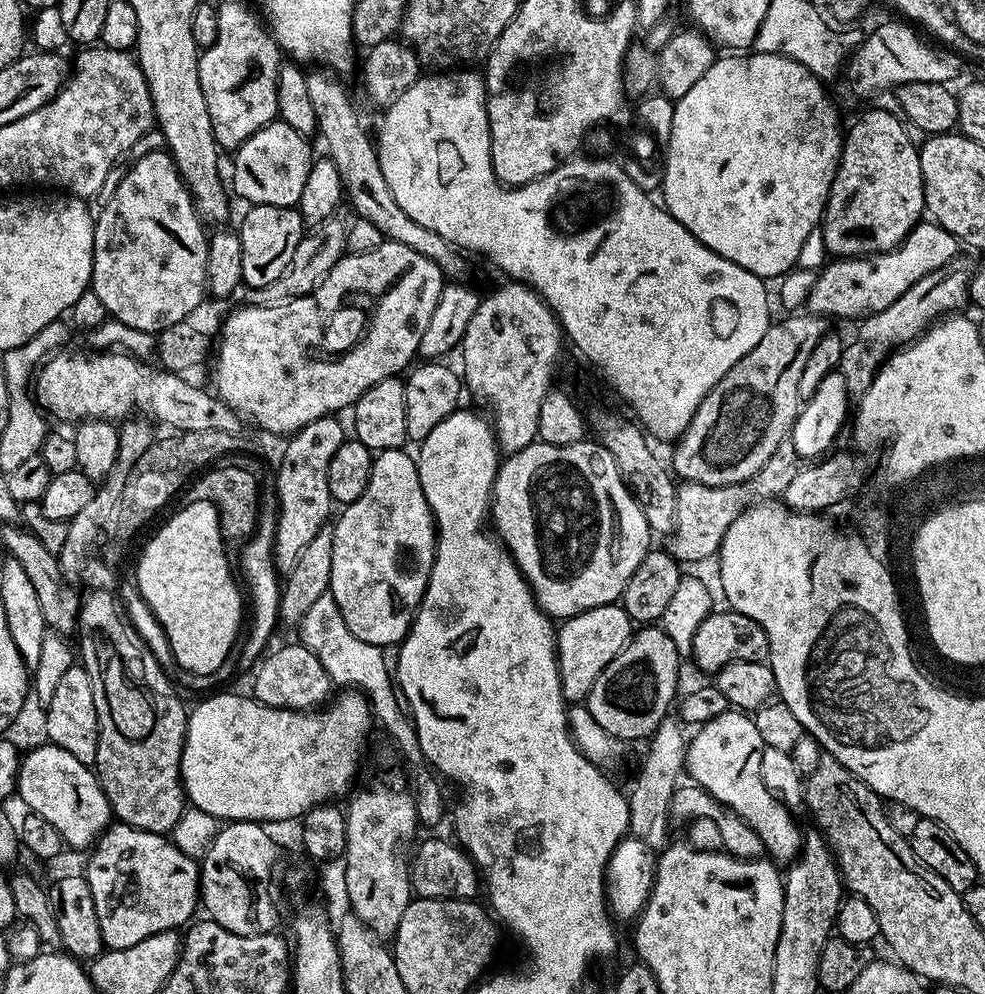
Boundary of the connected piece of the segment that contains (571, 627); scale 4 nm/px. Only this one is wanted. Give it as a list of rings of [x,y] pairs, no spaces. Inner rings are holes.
[[[619,603],[586,610],[559,625],[556,634],[556,665],[560,667],[560,689],[564,692],[565,701],[580,702],[587,697],[588,691],[598,678],[598,674],[602,674],[602,670],[606,670],[606,666],[610,666],[610,662],[614,662],[616,655],[628,645],[628,639],[631,638],[633,631],[634,622]]]

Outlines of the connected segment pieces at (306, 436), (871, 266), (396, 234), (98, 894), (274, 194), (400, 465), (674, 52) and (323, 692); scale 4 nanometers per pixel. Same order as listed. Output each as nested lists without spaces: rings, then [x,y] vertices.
[[[335,415],[323,416],[291,433],[286,450],[280,456],[280,463],[275,465],[275,507],[278,511],[273,558],[281,573],[294,570],[302,550],[306,550],[307,544],[314,539],[314,534],[325,528],[333,515],[334,501],[330,485],[326,482],[326,473],[330,467],[330,458],[334,458],[338,446],[342,446],[346,438],[346,428],[344,432],[343,426],[336,420],[339,419]]]
[[[921,222],[910,230],[908,237],[897,248],[892,248],[888,252],[875,252],[872,256],[829,259],[824,267],[816,272],[816,284],[810,290],[806,303],[807,311],[825,318],[872,316],[876,312],[886,310],[886,306],[890,306],[895,300],[902,298],[902,294],[906,294],[906,290],[910,290],[910,286],[914,286],[919,280],[926,278],[926,274],[939,272],[951,260],[957,259],[956,248],[958,249],[958,242],[945,228],[938,226],[935,222]]]
[[[328,70],[309,71],[306,90],[310,94],[310,102],[314,105],[314,118],[319,135],[321,137],[324,135],[328,139],[327,159],[332,160],[334,166],[338,166],[345,197],[348,202],[352,202],[356,210],[355,215],[378,226],[384,240],[393,240],[402,246],[410,246],[410,250],[434,262],[434,266],[438,266],[438,270],[449,281],[463,281],[467,277],[464,275],[468,272],[469,257],[455,244],[442,238],[442,234],[434,234],[434,230],[426,230],[426,226],[414,222],[414,218],[410,218],[410,214],[406,214],[406,210],[398,206],[394,194],[390,194],[390,186],[386,186],[386,177],[383,176],[382,166],[378,162],[376,145],[373,139],[364,133],[347,90],[335,79],[339,80]]]
[[[116,822],[105,828],[87,856],[86,879],[94,898],[94,910],[98,910],[98,926],[102,926],[105,949],[138,946],[138,942],[159,932],[183,929],[197,915],[196,908],[198,912],[201,903],[199,863],[193,857],[182,854],[167,835]]]
[[[279,118],[273,120],[255,132],[241,148],[235,149],[232,180],[230,176],[231,191],[248,200],[249,205],[265,204],[283,208],[299,205],[314,159],[314,153],[308,144],[311,144],[309,137],[298,134],[294,126],[286,126]]]
[[[391,448],[385,452],[375,453],[372,469],[370,470],[370,482],[366,486],[366,490],[362,494],[362,498],[358,498],[353,504],[343,505],[340,517],[337,515],[334,520],[332,533],[334,534],[334,562],[332,563],[332,573],[330,574],[331,594],[334,602],[338,606],[338,610],[342,614],[342,618],[346,622],[346,626],[350,626],[350,630],[354,630],[354,634],[358,638],[362,638],[362,642],[367,644],[378,645],[399,645],[400,641],[408,635],[408,629],[412,627],[412,618],[417,608],[420,606],[420,599],[424,597],[424,591],[428,585],[428,575],[432,569],[434,562],[434,554],[436,553],[436,521],[432,518],[432,511],[426,502],[426,494],[422,490],[422,482],[420,481],[420,469],[417,461],[407,456],[404,448]]]
[[[692,30],[693,32],[677,31],[670,38],[670,42],[666,42],[666,46],[662,46],[659,52],[649,52],[647,47],[633,46],[628,49],[628,55],[624,58],[624,74],[622,77],[622,87],[629,97],[639,98],[645,94],[651,93],[652,79],[656,76],[656,84],[661,93],[666,96],[678,98],[682,94],[686,94],[686,90],[690,90],[690,86],[694,86],[694,82],[698,82],[698,78],[702,78],[702,74],[706,74],[706,70],[710,70],[714,59],[714,45],[703,32]]]
[[[299,642],[274,648],[255,665],[256,677],[252,680],[251,695],[259,704],[271,708],[289,708],[295,712],[319,709],[329,699],[334,688],[322,662],[318,662],[316,655]]]

